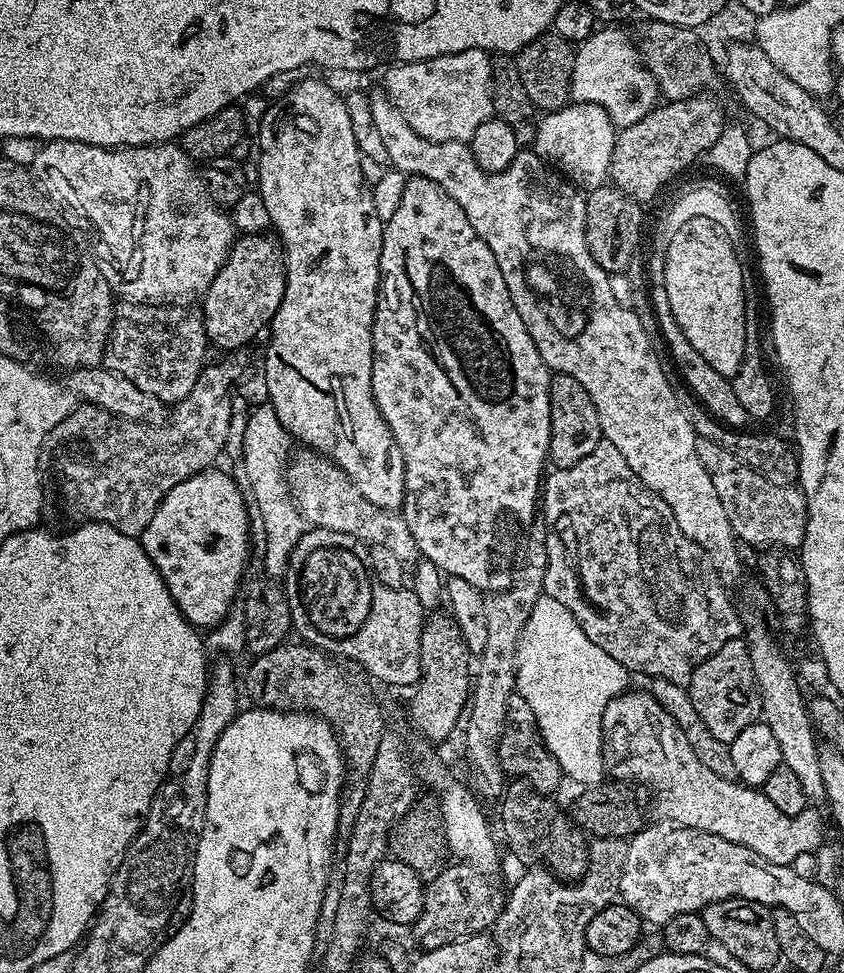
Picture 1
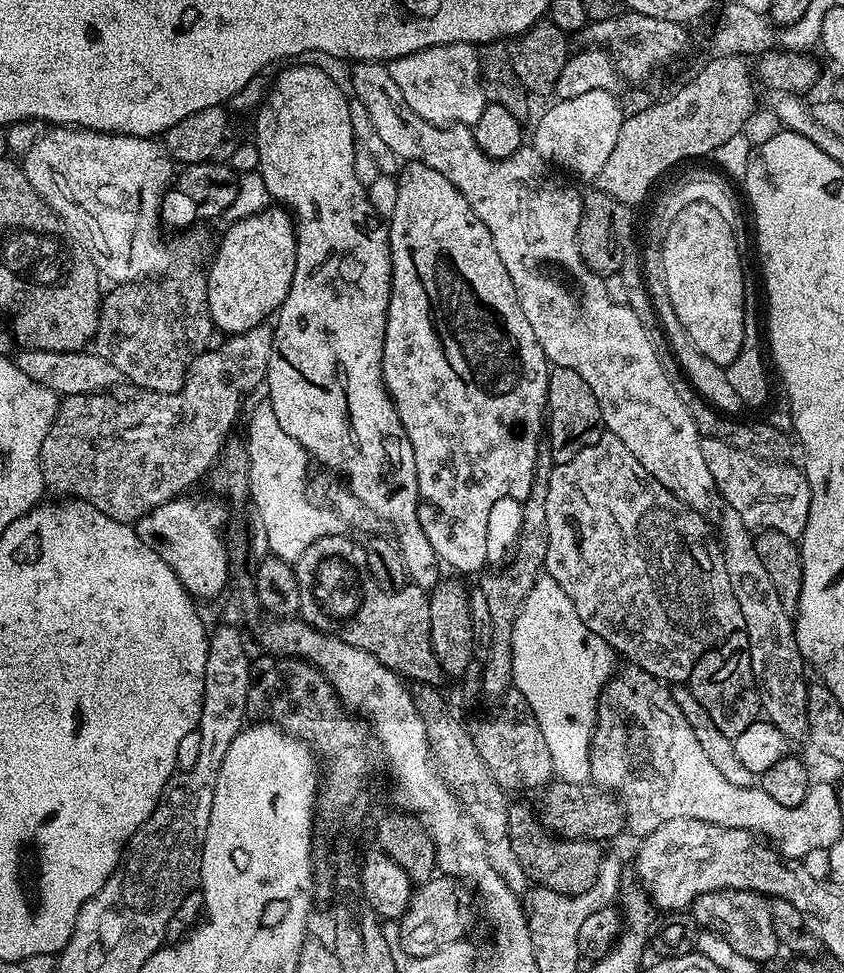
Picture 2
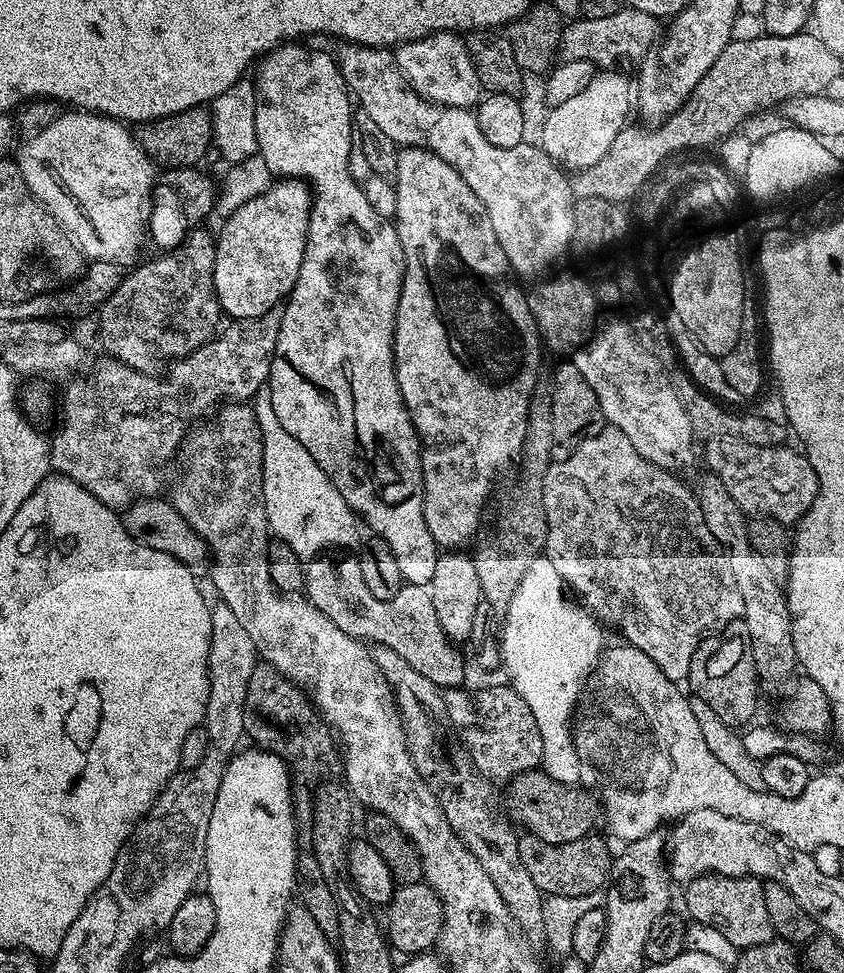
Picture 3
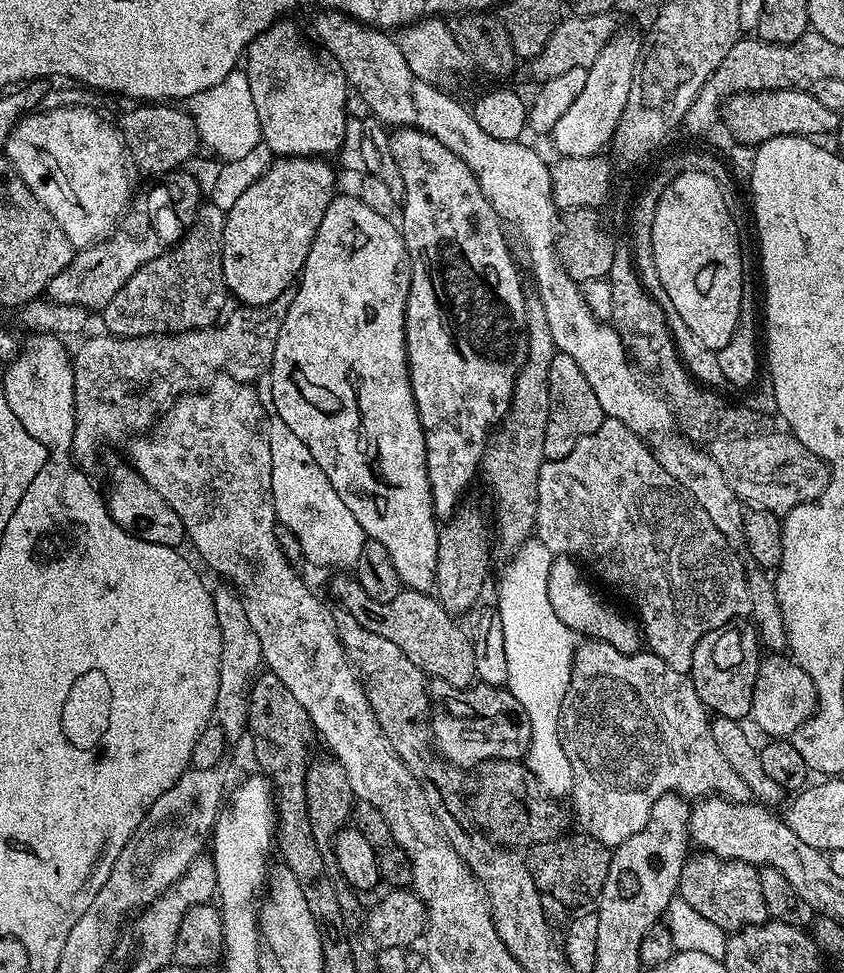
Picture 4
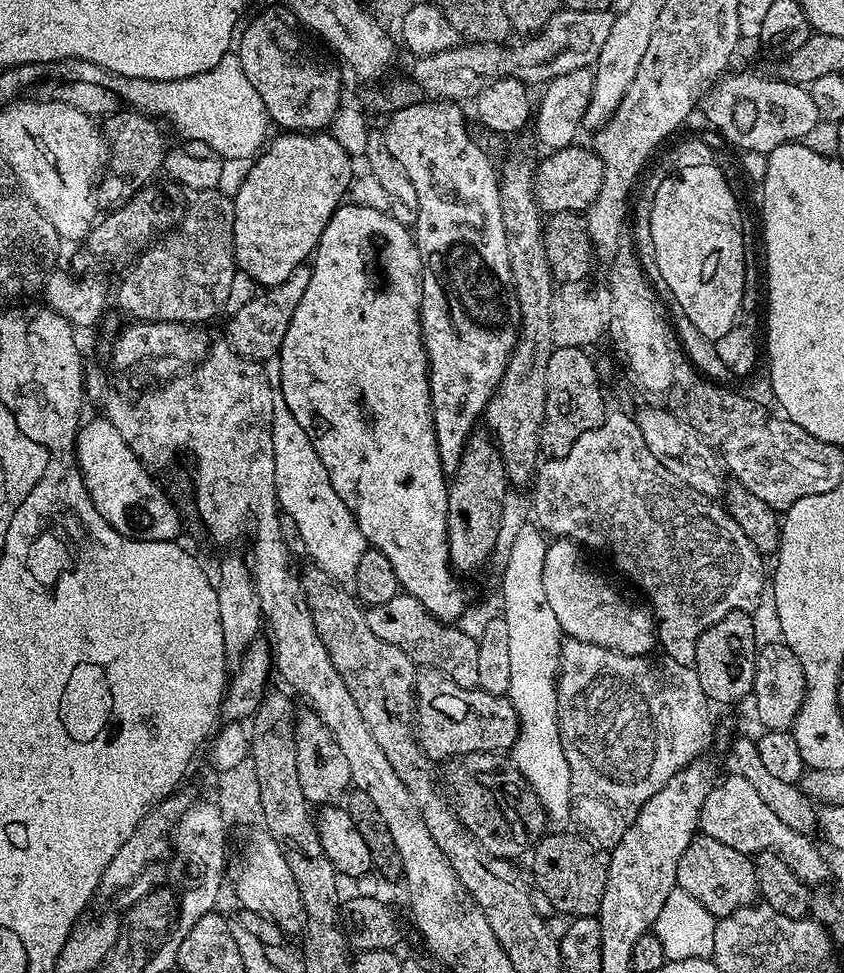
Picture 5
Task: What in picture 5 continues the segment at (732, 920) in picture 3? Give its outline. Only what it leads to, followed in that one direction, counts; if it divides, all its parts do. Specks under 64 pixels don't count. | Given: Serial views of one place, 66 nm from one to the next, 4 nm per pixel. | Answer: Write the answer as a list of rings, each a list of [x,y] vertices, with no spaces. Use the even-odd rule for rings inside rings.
[[[697,834],[692,837],[690,846],[686,846],[682,862],[678,862],[676,887],[686,890],[690,898],[698,898],[712,916],[729,916],[757,899],[756,865],[749,853],[734,850],[734,846],[718,842],[718,838]]]

